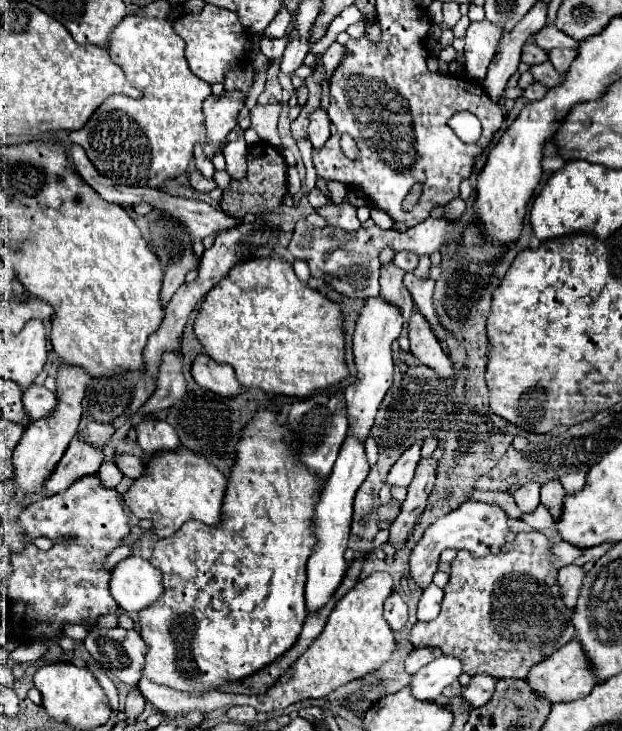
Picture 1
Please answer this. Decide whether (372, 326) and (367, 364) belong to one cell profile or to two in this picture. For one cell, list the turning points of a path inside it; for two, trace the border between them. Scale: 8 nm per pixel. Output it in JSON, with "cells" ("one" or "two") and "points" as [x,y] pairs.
{"cells":"one","points":[[368,363]]}

